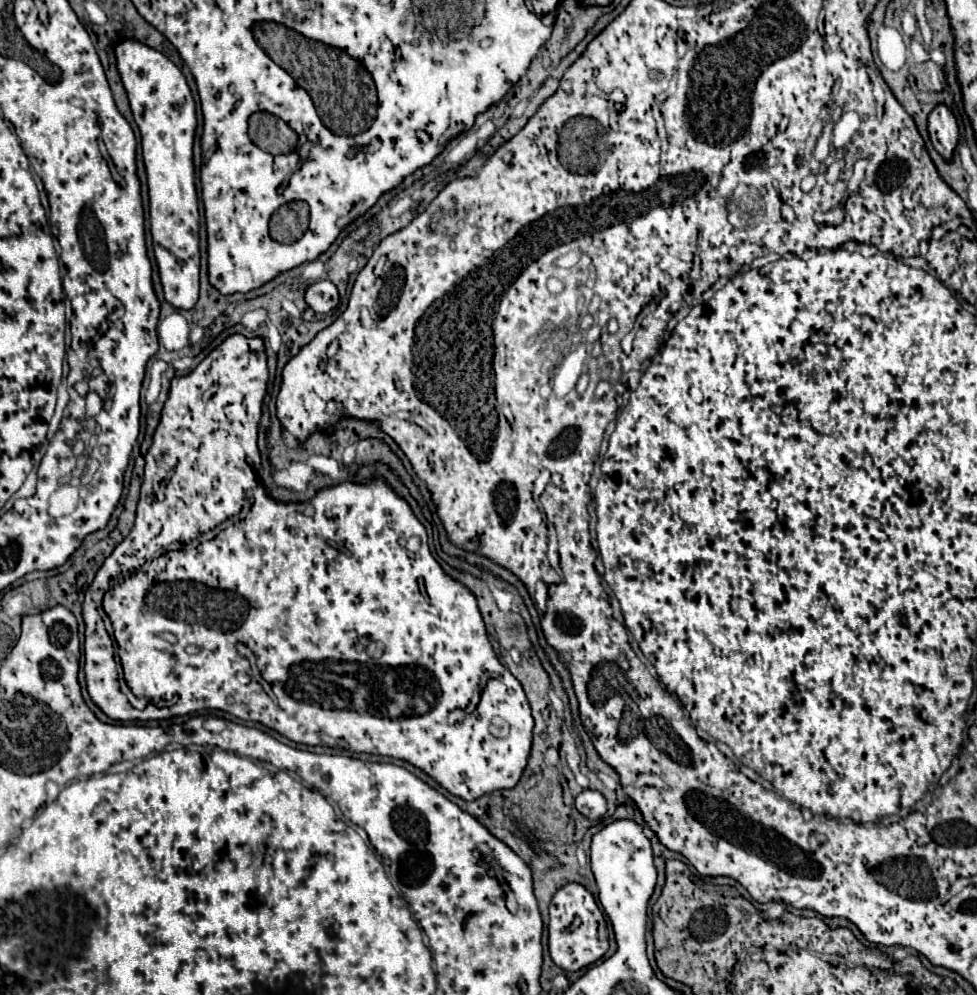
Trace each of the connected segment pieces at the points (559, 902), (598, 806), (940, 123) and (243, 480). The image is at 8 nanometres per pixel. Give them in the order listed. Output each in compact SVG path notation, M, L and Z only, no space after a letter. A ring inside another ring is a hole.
M566 883L562 889L558 889L550 903L550 923L548 923L548 933L550 933L548 945L552 961L564 971L578 971L598 961L608 951L608 943L600 941L598 937L600 921L604 921L604 915L594 895L584 885Z
M584 789L576 797L576 809L588 819L600 819L606 813L606 799L598 791Z
M944 105L934 107L934 111L928 117L928 131L930 131L930 139L932 139L932 145L936 147L936 151L946 161L950 161L952 151L958 143L958 125L956 125L952 111Z
M234 333L234 335L230 335L228 339L224 339L224 341L222 341L214 351L208 353L206 359L202 359L202 363L200 363L192 373L182 375L182 377L174 377L174 379L172 379L170 393L168 393L168 401L164 403L162 417L160 417L160 423L158 423L158 427L156 427L152 447L150 447L148 453L146 453L146 467L144 467L142 493L140 493L140 501L138 501L138 509L136 509L136 523L134 523L130 535L124 537L124 541L122 541L120 545L116 545L116 549L112 551L110 557L106 557L104 565L98 569L98 573L96 573L96 577L94 577L94 581L92 581L92 585L88 587L88 591L86 591L86 599L84 599L84 603L82 603L82 615L84 615L84 621L86 621L84 675L86 675L86 687L88 687L90 699L92 699L92 701L94 701L94 703L96 703L96 705L98 705L98 707L100 707L100 709L110 717L110 719L116 719L116 721L136 721L136 719L138 719L138 721L152 721L152 719L154 719L154 721L160 721L160 719L168 719L168 717L176 717L176 715L192 714L211 709L230 713L230 715L234 715L234 717L238 717L238 719L244 719L244 721L256 721L256 723L262 723L262 725L266 725L266 727L278 731L280 735L288 737L288 739L294 741L294 743L302 743L302 745L328 745L328 747L342 747L342 749L348 749L348 751L354 751L354 753L374 753L374 755L386 755L386 757L402 759L402 761L408 761L408 763L412 763L414 767L422 769L422 771L424 771L426 775L430 775L436 783L440 783L446 791L450 791L452 795L456 795L456 797L460 797L460 799L464 799L464 801L474 801L474 799L484 797L484 795L488 795L488 793L492 793L492 791L496 791L496 789L512 789L512 787L520 781L520 777L522 777L522 773L524 773L524 769L526 769L528 757L530 757L534 717L532 717L532 709L530 709L530 705L528 705L528 699L526 699L526 693L524 693L520 681L516 681L516 677L512 677L512 673L510 673L510 671L508 671L508 669L498 661L494 649L490 647L492 643L488 641L488 633L486 633L486 629L484 629L484 619L482 619L482 613L480 613L480 609L478 609L478 605L476 605L476 595L474 595L466 585L460 585L460 581L456 581L454 577L450 577L450 575L440 567L440 563L432 557L430 547L428 547L428 533L426 533L426 527L416 519L416 515L412 513L412 507L410 507L410 505L408 505L408 503L406 503L406 501L404 501L404 499L402 499L402 497L400 497L400 495L390 487L390 483L384 481L382 477L374 477L374 479L368 481L368 483L352 483L352 481L344 481L344 483L338 483L338 485L335 486L322 488L318 493L316 493L313 499L310 499L310 503L314 508L314 515L312 515L312 517L304 513L304 503L282 503L282 501L272 499L272 497L268 495L266 487L260 485L260 479L256 477L256 471L254 471L254 469L258 470L261 466L261 456L260 451L258 451L258 423L260 423L260 417L262 417L262 401L264 401L264 397L266 397L266 387L268 387L268 357L266 357L264 339L262 339L262 337L246 337L246 335L240 335L240 333ZM410 537L420 537L420 549L418 549L416 553L412 553L412 551L406 549L406 541L408 541ZM418 577L424 579L424 585L426 585L426 597L424 597L424 595L420 593L420 589L418 589ZM94 593L100 593L100 599L94 599ZM106 617L110 619L112 635L114 635L114 639L116 639L116 643L118 643L120 663L122 663L122 671L124 671L126 685L132 689L132 693L134 693L138 699L146 697L146 699L152 701L152 703L150 703L148 707L144 707L142 711L134 709L134 707L126 701L126 697L120 693L120 689L118 689L118 671L116 671L116 663L114 663L112 635L110 635L110 629L108 629L108 625L106 625ZM370 639L372 639L372 641L378 641L378 643L384 645L384 653L382 653L380 659L372 659L372 657L366 653L366 647L368 647ZM238 645L244 645L244 647L248 647L248 649L254 653L254 657L256 657L256 667L258 667L258 673L260 673L260 679L254 679L254 677L252 677L250 661L248 661L248 659L238 651ZM290 675L294 675L294 689L286 689L286 683L288 683L286 677L290 677ZM485 679L488 679L488 685L484 687L484 693L482 693L480 703L476 705L476 709L474 709L472 713L468 713L462 721L456 721L454 725L450 725L450 723L448 723L448 713L454 711L454 709L466 709L468 703L470 703L470 689L480 687L480 683Z

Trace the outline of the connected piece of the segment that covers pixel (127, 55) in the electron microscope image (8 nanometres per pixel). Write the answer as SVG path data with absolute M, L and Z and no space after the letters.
M122 37L114 45L116 67L128 93L130 109L142 137L142 153L150 195L150 233L160 269L164 299L174 309L192 309L198 301L200 251L198 251L198 195L194 185L192 145L196 107L182 71L160 51Z

